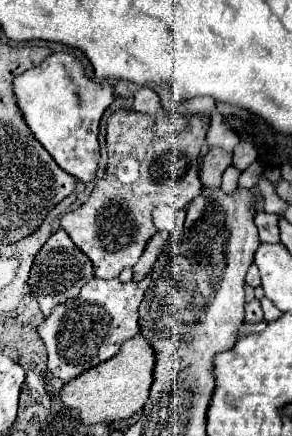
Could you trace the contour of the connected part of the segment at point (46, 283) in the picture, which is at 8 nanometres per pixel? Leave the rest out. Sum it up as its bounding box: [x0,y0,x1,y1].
[29,229,95,315]

